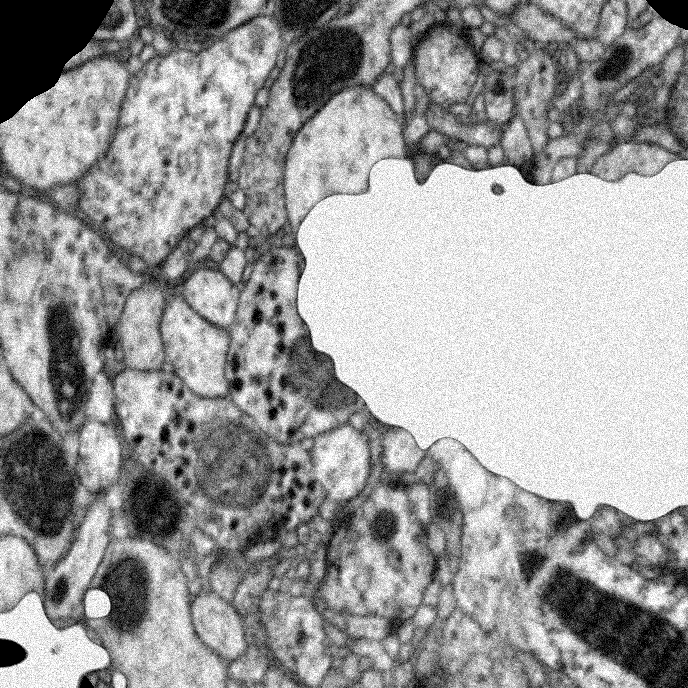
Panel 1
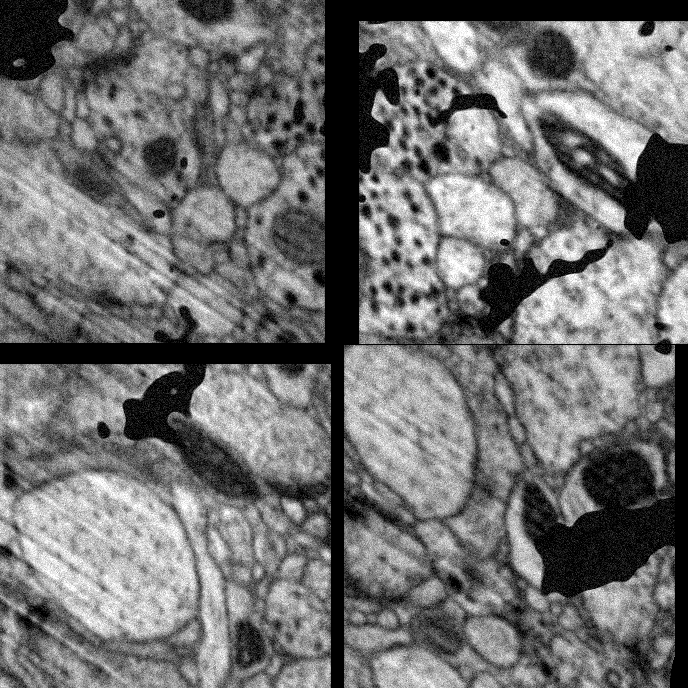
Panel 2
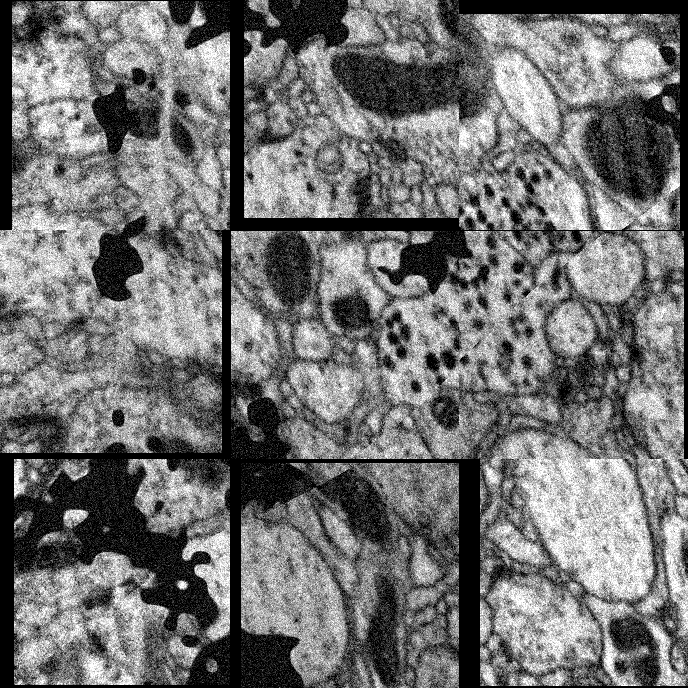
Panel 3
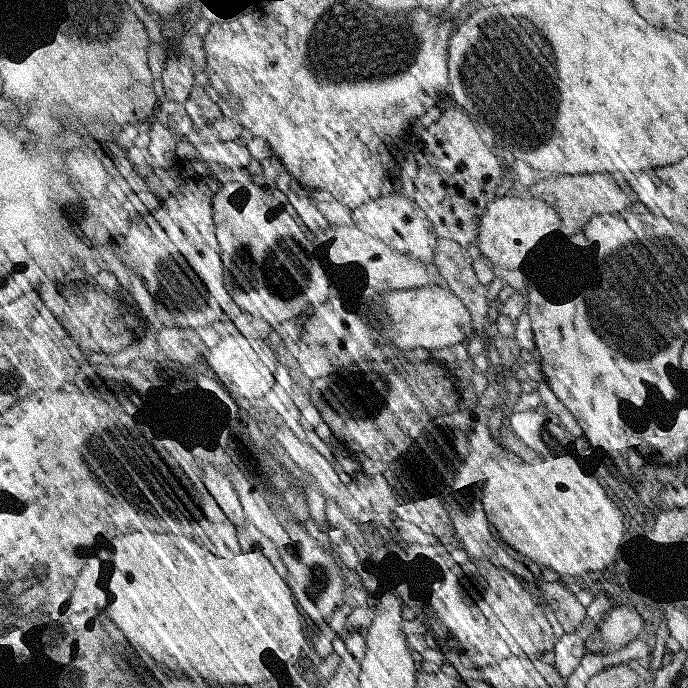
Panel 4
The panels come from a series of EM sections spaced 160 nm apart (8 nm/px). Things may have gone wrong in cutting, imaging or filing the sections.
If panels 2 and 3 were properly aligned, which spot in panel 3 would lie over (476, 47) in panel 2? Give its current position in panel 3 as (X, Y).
(574, 141)

